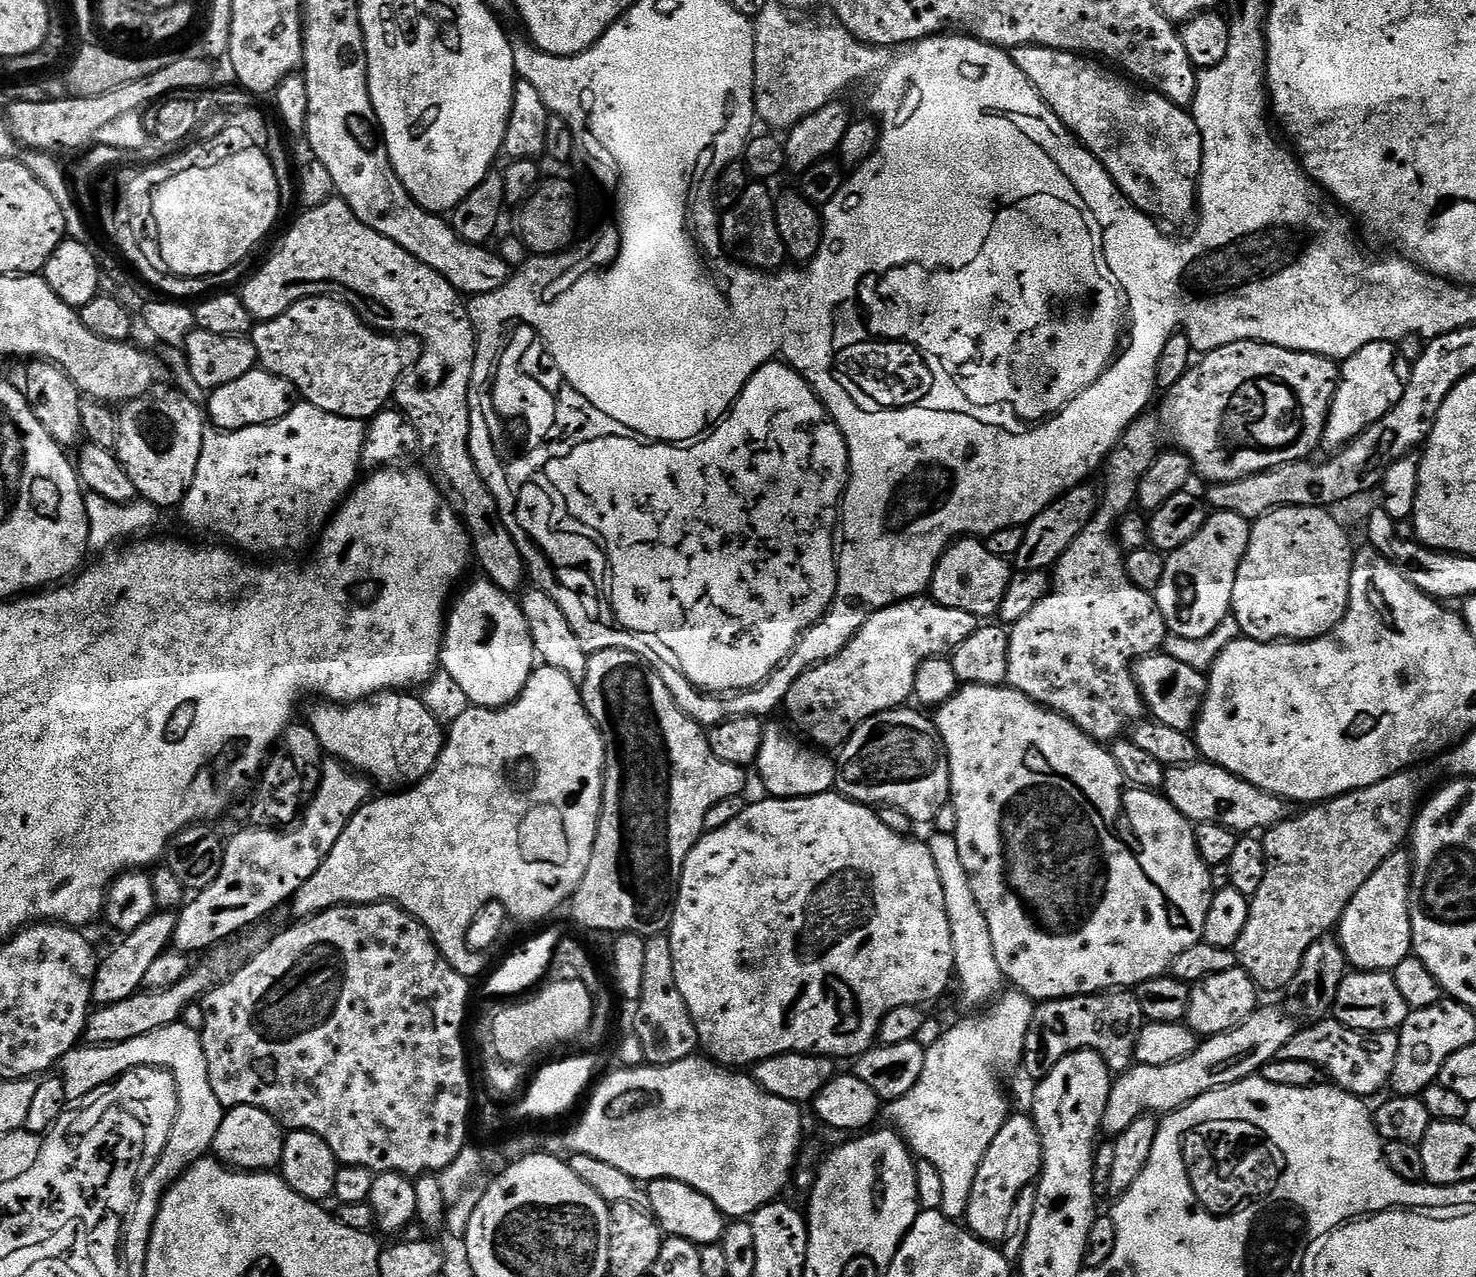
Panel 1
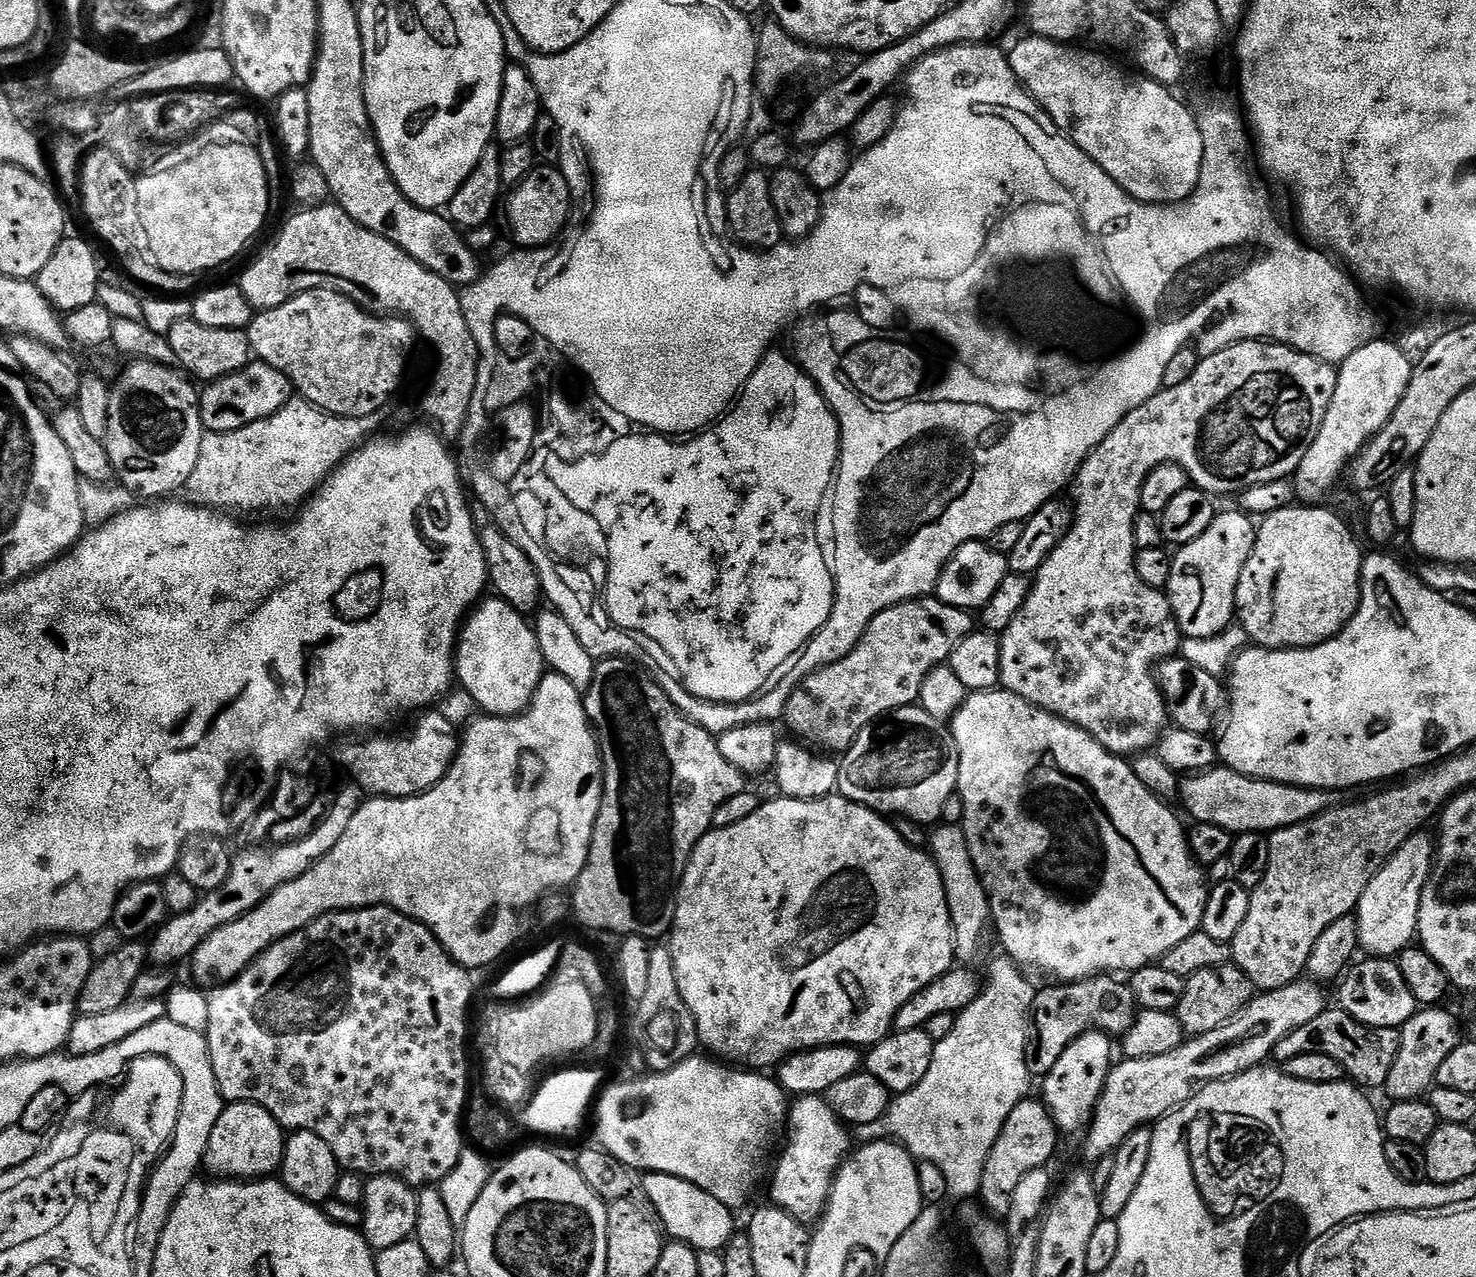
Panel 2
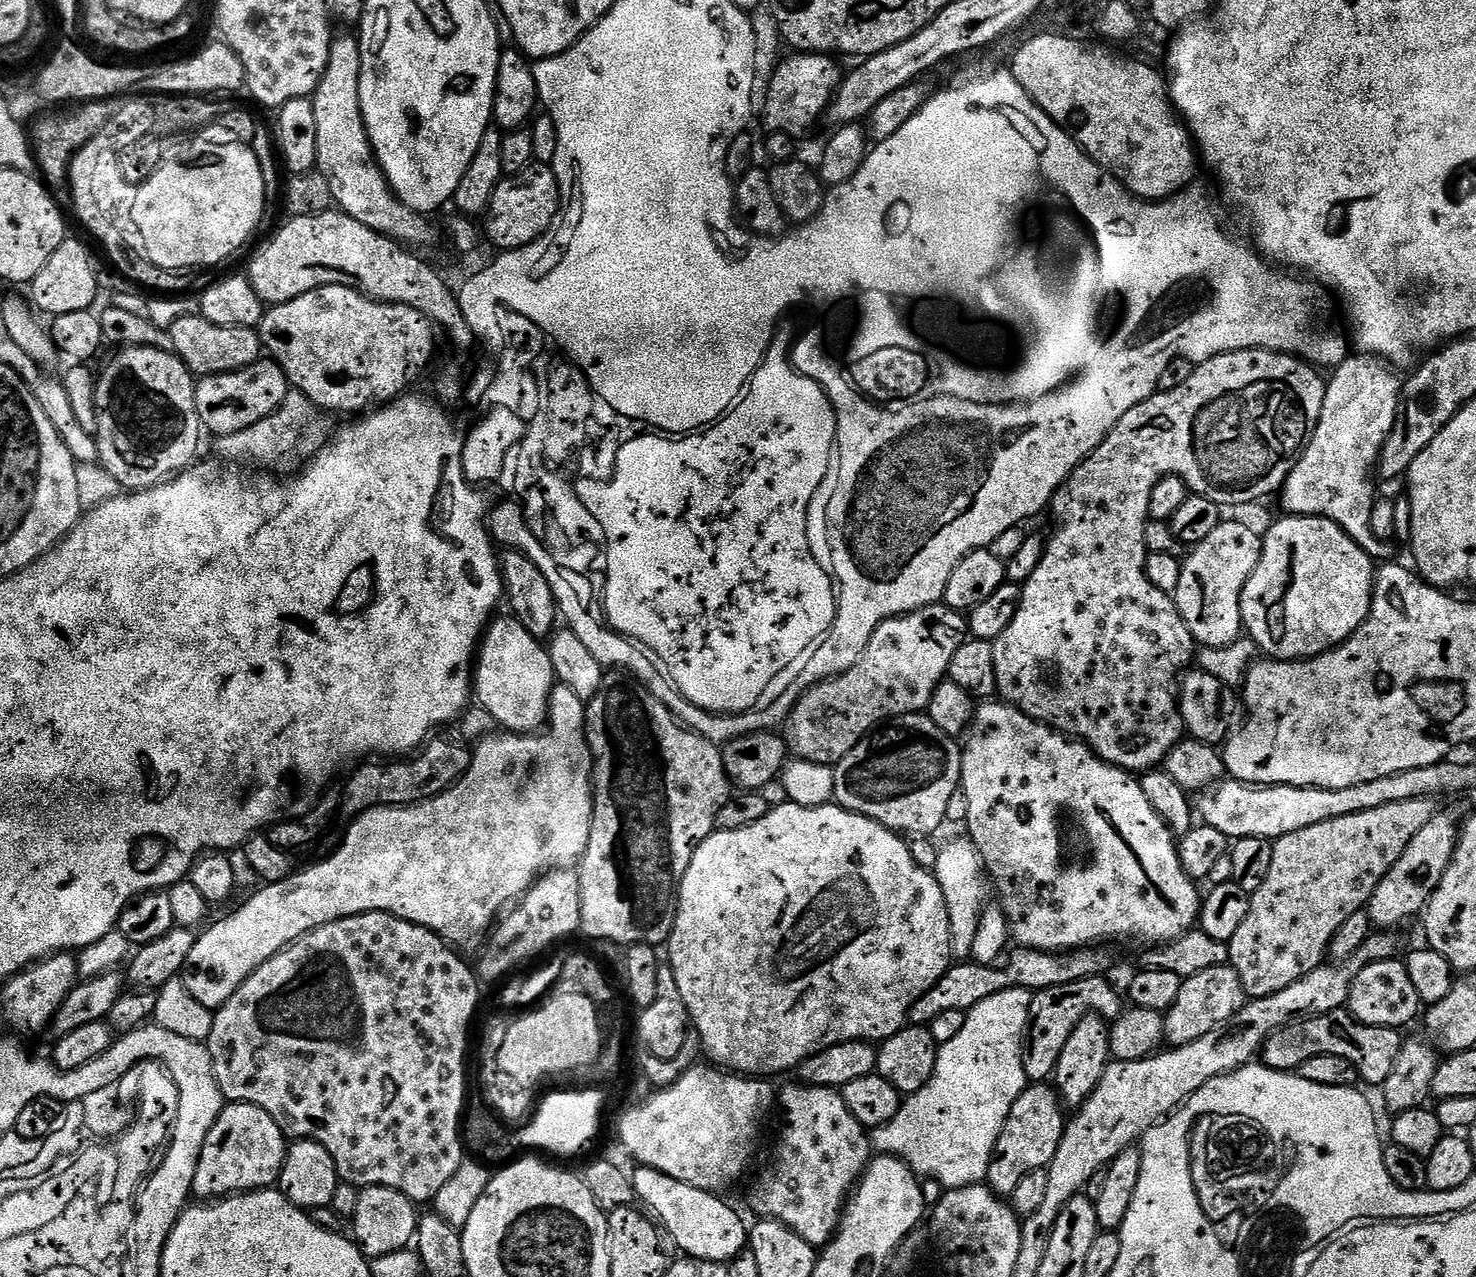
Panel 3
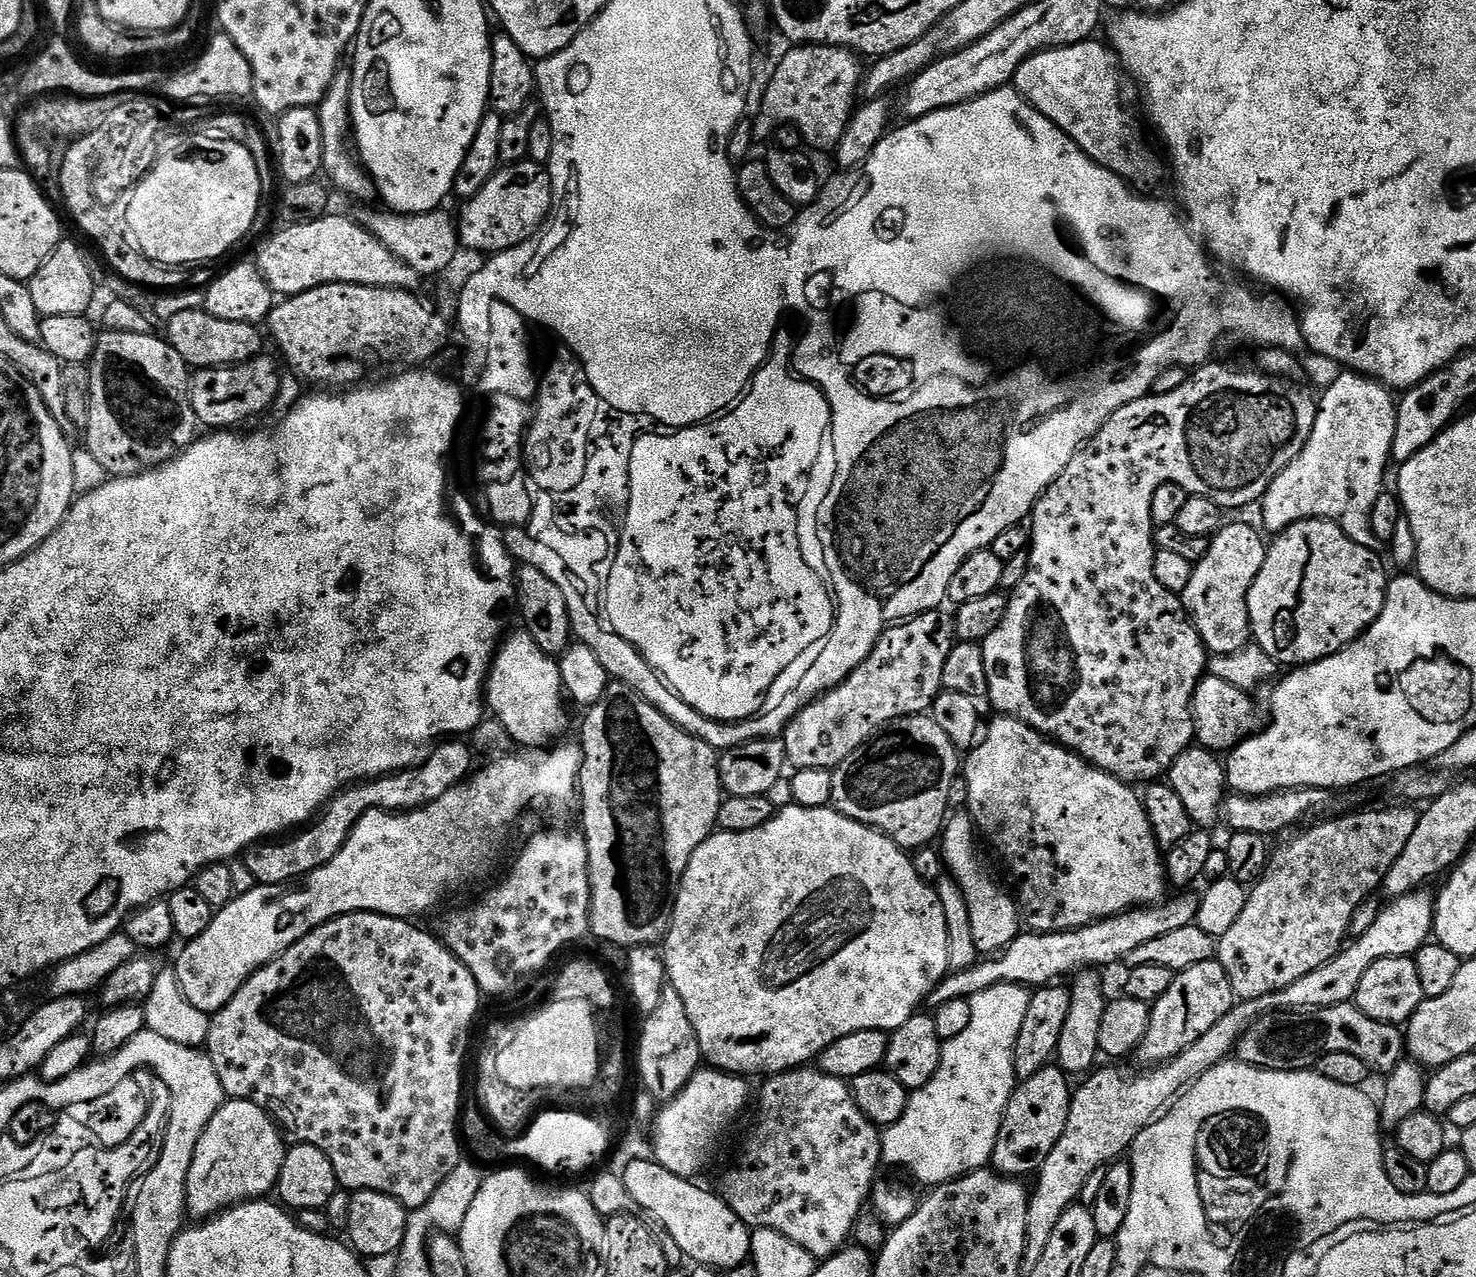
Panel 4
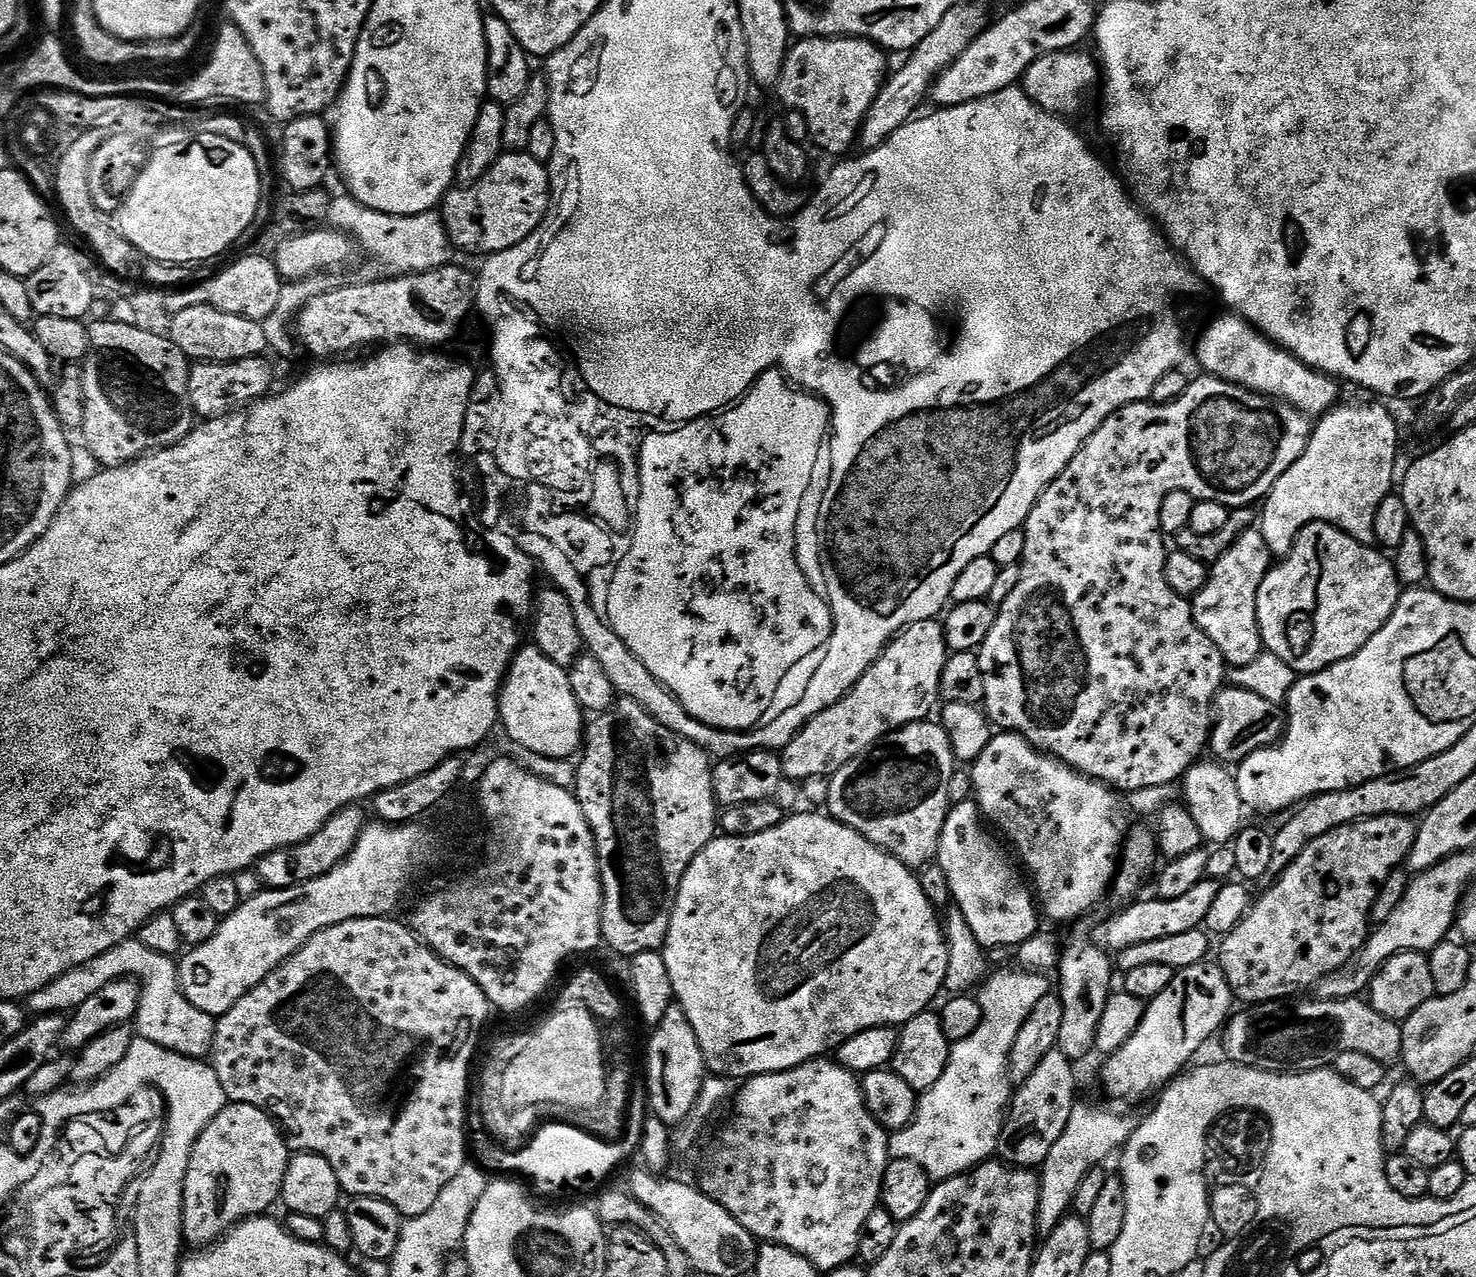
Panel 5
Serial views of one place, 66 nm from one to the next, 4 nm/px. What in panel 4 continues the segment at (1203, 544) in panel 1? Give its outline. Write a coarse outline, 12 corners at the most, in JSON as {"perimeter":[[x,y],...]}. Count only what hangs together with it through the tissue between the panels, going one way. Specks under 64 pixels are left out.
{"perimeter":[[1225,523],[1182,593],[1217,657],[1250,640],[1248,595],[1265,537]]}

